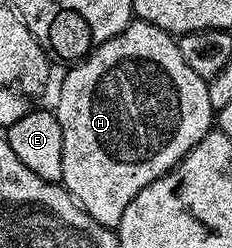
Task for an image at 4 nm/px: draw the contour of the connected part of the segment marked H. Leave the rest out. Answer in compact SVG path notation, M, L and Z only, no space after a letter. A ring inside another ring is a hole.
M139 19L132 20L122 32L106 39L106 43L93 49L87 57L75 62L69 69L72 70L65 75L64 82L60 85L60 98L57 99L56 105L54 104L56 118L62 127L62 184L68 190L68 194L86 211L86 215L90 215L90 219L102 223L102 227L116 231L120 228L122 211L130 207L134 195L138 195L138 191L142 191L150 183L154 183L159 177L169 173L213 128L214 105L212 109L212 93L208 90L209 82L200 77L198 71L190 68L186 64L186 59L182 59L182 51L173 34L154 27L154 23Z

